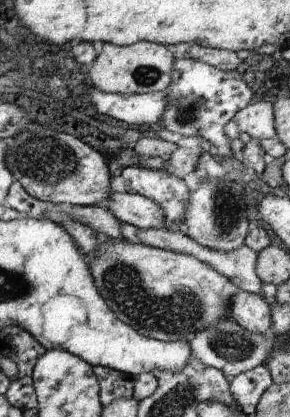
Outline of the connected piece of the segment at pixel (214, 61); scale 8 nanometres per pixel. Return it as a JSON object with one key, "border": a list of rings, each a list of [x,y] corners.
{"border":[[[180,44],[178,46],[178,58],[190,56],[192,59],[199,59],[205,64],[222,71],[235,71],[240,60],[238,56],[225,49],[216,49],[213,47],[204,47],[200,44]]]}

